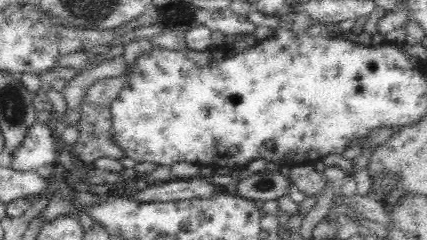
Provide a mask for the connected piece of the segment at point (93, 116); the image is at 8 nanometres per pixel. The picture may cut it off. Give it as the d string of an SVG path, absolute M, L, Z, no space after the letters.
M107 77L100 81L95 81L86 90L84 101L81 107L80 135L77 141L71 145L71 151L80 164L95 162L100 157L111 157L120 159L126 157L126 152L122 152L116 142L112 140L110 127L112 127L112 116L110 116L110 104L123 90L124 80Z

